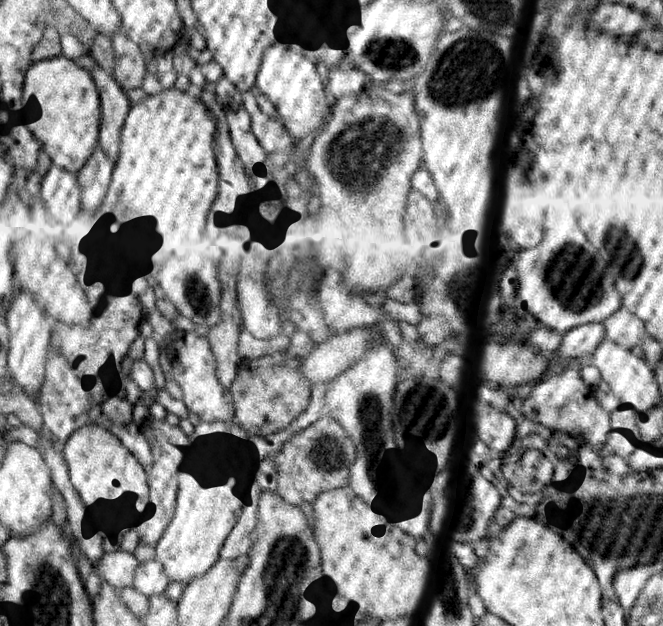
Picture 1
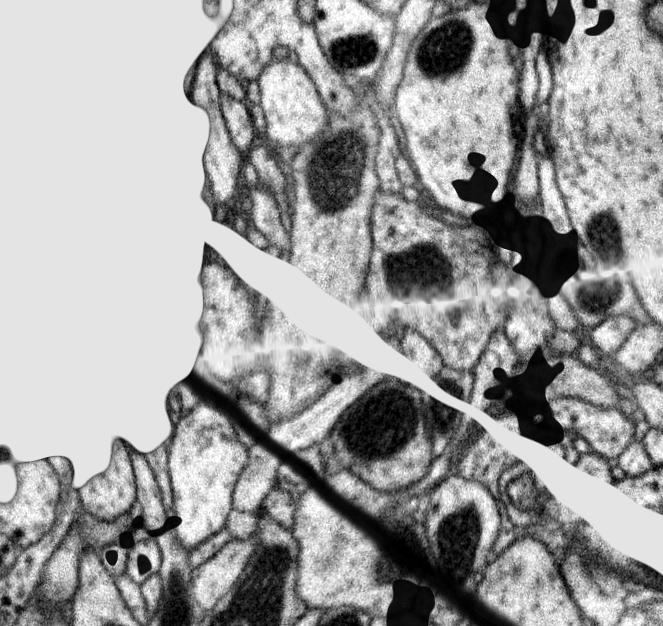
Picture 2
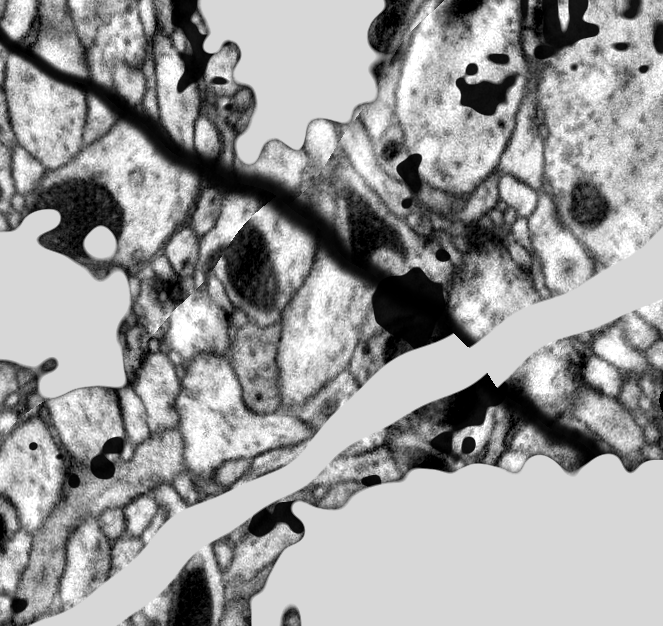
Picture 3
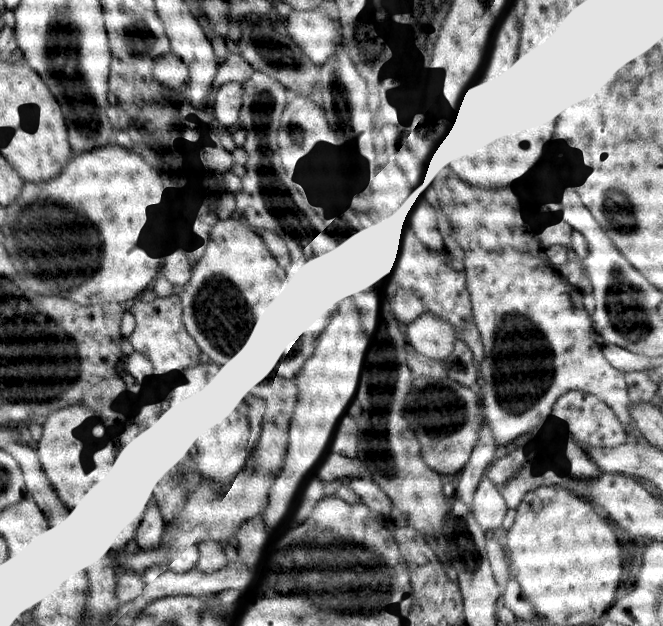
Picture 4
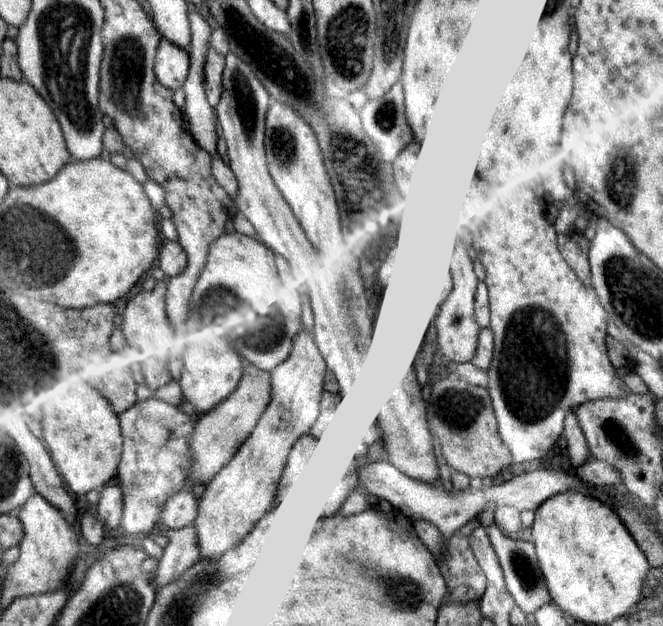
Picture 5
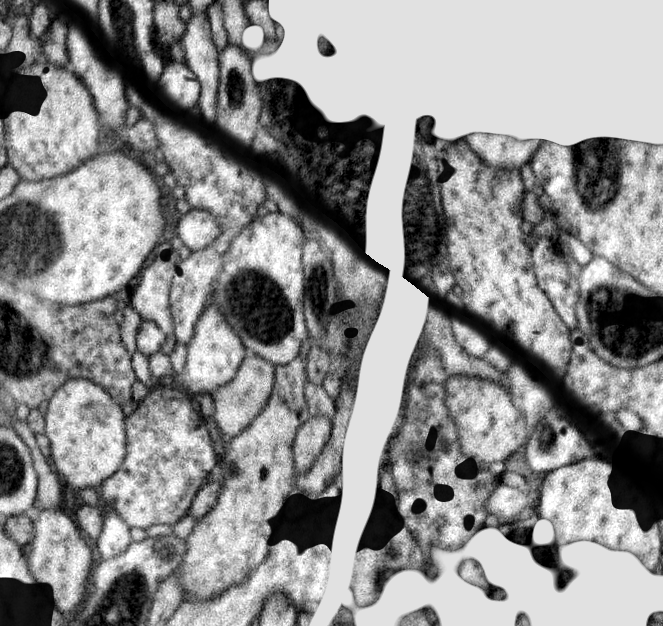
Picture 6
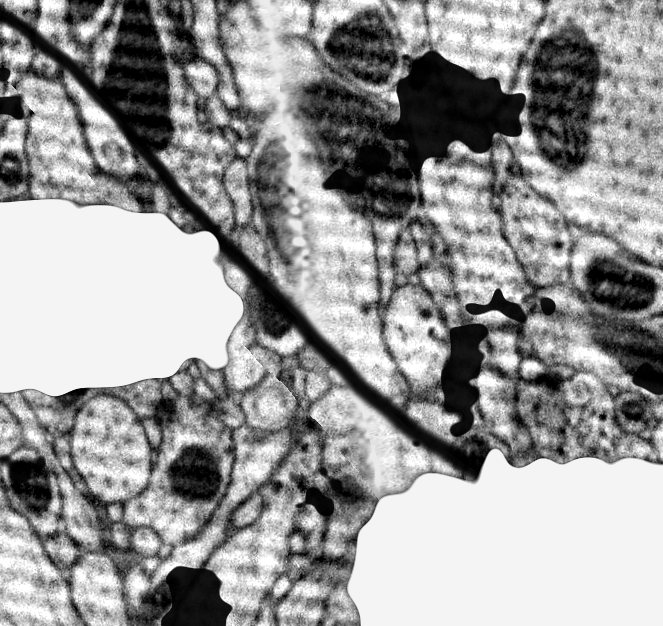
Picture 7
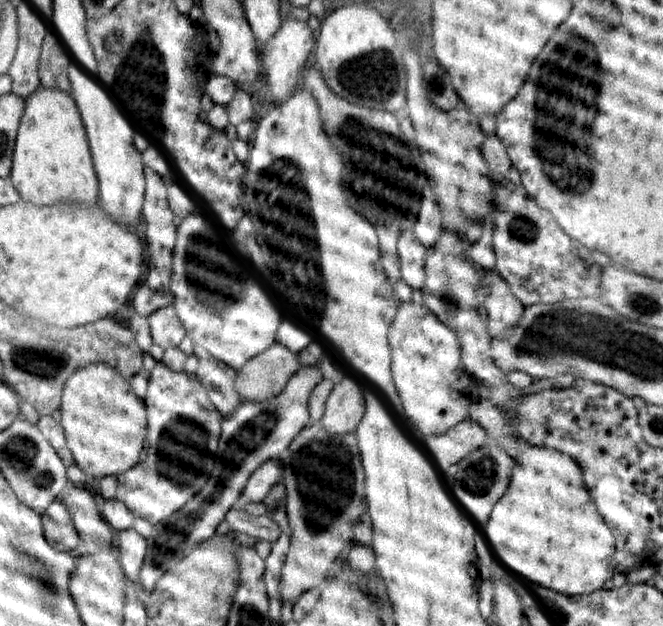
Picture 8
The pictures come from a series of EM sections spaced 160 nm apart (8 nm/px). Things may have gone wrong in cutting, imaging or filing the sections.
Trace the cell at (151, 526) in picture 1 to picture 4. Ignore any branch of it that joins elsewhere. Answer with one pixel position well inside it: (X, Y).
(148, 416)

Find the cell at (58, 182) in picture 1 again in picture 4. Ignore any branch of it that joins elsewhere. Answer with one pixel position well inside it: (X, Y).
(7, 182)

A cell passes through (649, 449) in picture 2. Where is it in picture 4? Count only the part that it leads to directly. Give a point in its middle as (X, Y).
(647, 464)

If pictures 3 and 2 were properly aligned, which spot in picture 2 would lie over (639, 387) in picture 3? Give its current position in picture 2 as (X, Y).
(642, 373)

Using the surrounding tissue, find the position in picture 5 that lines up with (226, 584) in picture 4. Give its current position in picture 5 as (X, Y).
(171, 551)

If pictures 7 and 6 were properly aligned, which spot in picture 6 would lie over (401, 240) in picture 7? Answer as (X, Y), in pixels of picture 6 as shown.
(427, 271)

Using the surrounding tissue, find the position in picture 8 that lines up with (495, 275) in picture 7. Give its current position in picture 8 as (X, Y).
(504, 293)

